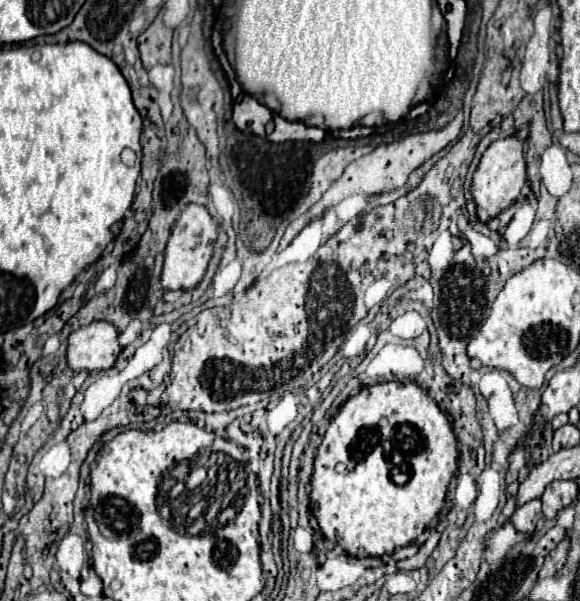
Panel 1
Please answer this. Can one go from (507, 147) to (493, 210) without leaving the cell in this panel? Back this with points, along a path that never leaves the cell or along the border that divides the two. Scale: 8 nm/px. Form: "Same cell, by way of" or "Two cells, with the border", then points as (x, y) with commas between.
Same cell, by way of (492, 178)

